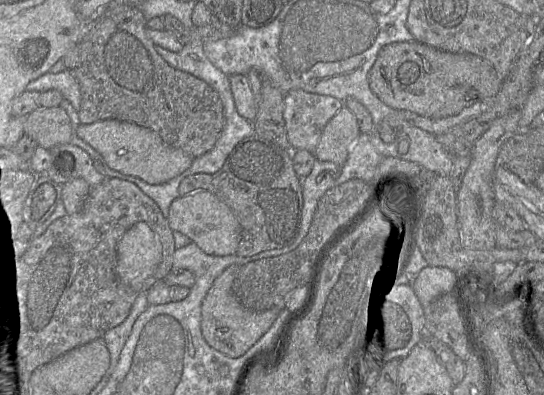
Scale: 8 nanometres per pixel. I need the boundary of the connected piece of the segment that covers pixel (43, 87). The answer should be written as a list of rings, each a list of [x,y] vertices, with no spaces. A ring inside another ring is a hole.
[[[64,70],[57,74],[47,72],[26,86],[26,91],[44,92],[51,89],[59,91],[67,99],[73,108],[79,112],[81,108],[80,86],[73,73]]]

